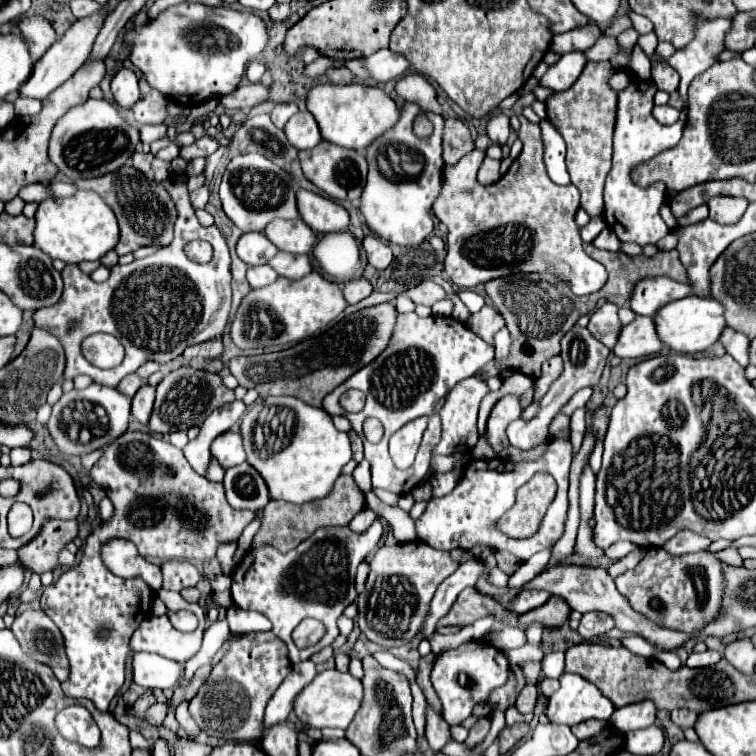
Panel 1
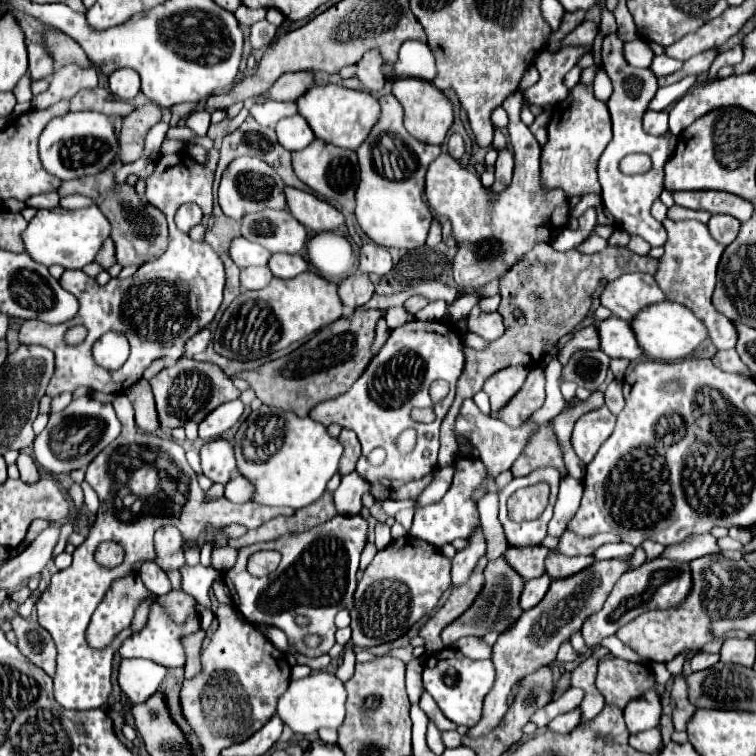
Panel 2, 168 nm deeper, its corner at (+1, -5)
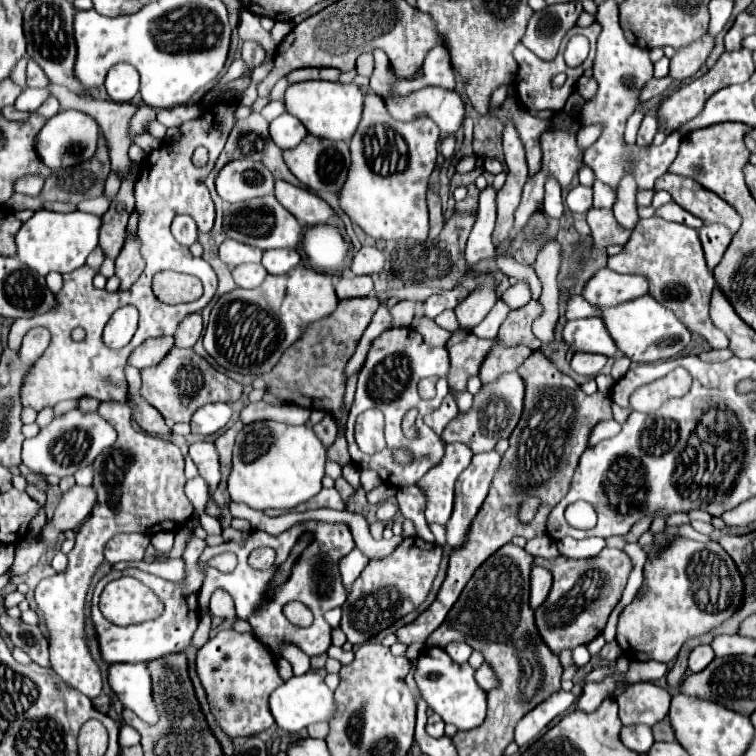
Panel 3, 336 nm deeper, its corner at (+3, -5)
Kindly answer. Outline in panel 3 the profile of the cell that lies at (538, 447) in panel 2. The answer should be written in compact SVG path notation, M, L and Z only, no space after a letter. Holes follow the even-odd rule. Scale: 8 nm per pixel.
M540 350L532 352L518 366L518 374L522 376L526 386L524 410L518 426L510 434L510 446L502 456L500 468L496 470L496 476L490 484L486 502L474 516L466 534L466 542L460 548L452 548L448 572L438 590L436 600L414 622L396 630L396 638L402 644L424 644L426 638L444 622L448 610L458 600L462 588L466 586L474 570L498 548L508 544L514 536L524 536L526 540L530 540L534 536L546 534L546 516L562 500L562 492L568 492L570 478L578 466L578 460L588 448L588 436L592 428L598 422L612 418L612 400L606 394L596 392L592 396L586 396L580 386L566 374L558 372L556 366ZM530 496L538 498L540 506L532 522L524 524L518 518L518 510L522 502Z

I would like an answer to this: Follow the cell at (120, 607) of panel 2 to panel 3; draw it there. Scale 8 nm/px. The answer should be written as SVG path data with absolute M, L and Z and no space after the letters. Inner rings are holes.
M190 534L188 542L186 542L186 550L184 550L184 564L186 564L186 578L182 582L170 582L164 578L158 578L154 574L142 572L142 570L111 570L94 588L94 598L92 598L92 620L94 620L94 628L96 628L96 638L98 638L98 646L100 646L100 654L102 660L106 664L116 664L116 662L150 662L154 658L162 658L166 654L172 652L182 652L190 646L192 634L198 626L198 590L202 584L202 572L198 568L198 558L202 554L202 550L206 548L206 542L202 538L198 538L196 534ZM121 574L121 575L120 575ZM120 576L134 576L138 578L142 584L146 584L154 594L160 596L160 600L164 602L166 610L158 620L152 622L144 622L140 626L128 626L128 628L120 628L114 626L110 622L106 622L106 618L102 618L100 610L98 610L98 596L104 590L105 586ZM184 594L184 600L182 600Z

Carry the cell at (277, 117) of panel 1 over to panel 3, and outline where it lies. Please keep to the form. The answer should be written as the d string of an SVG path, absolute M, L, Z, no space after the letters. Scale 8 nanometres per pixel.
M270 102L270 104L266 104L264 108L262 108L262 116L268 120L268 122L272 122L274 118L278 118L280 114L284 114L286 110L284 110L284 102Z

